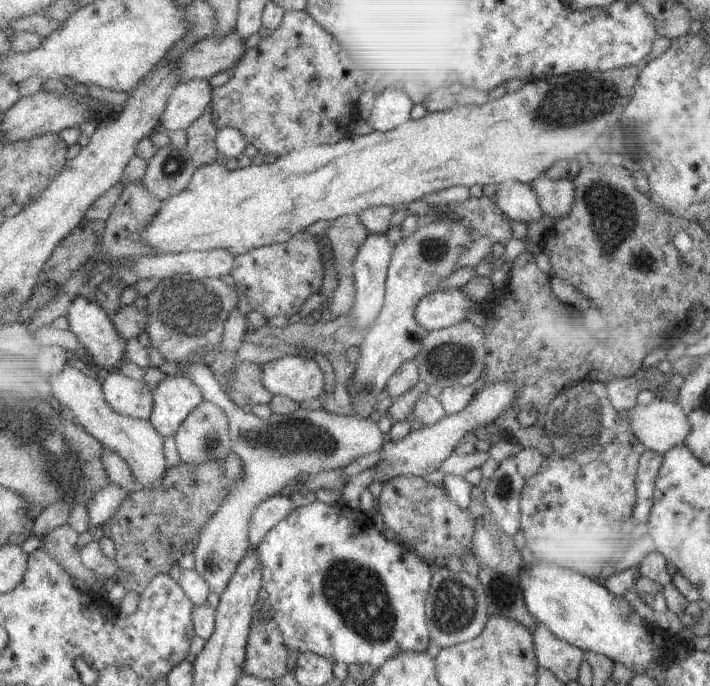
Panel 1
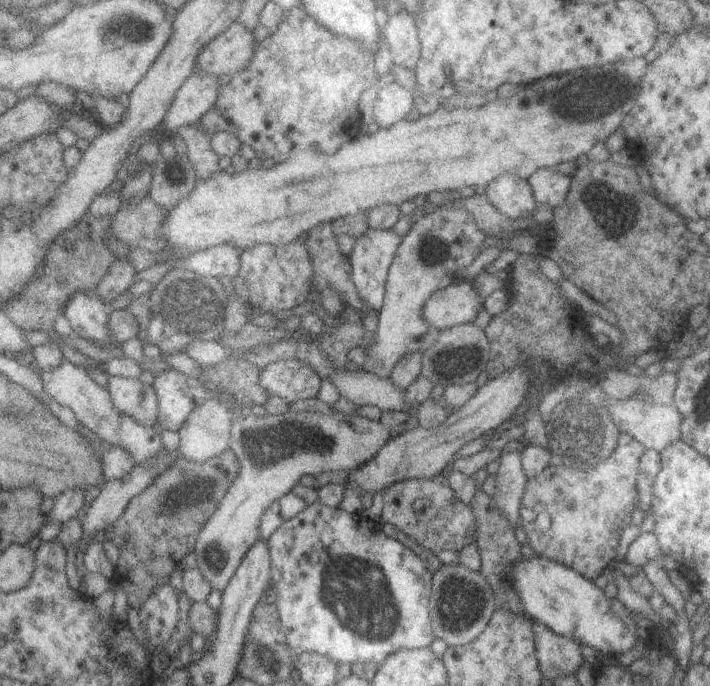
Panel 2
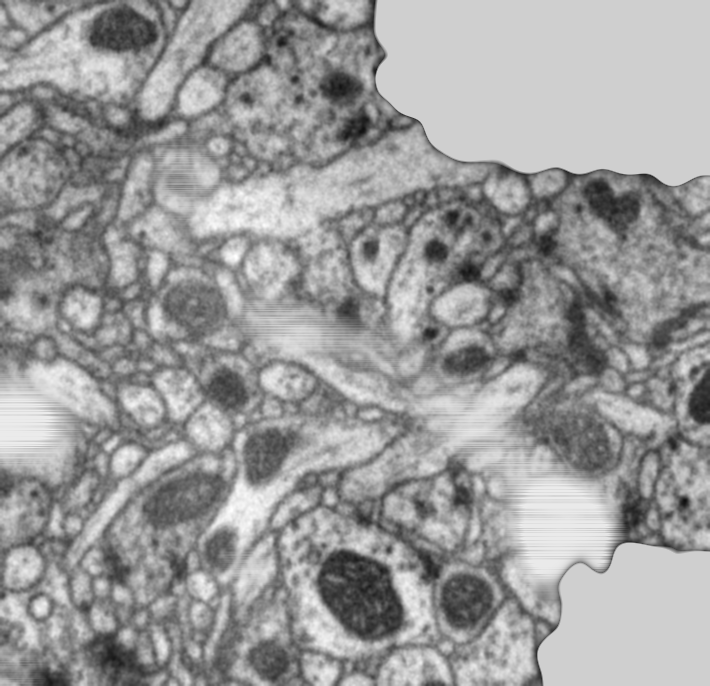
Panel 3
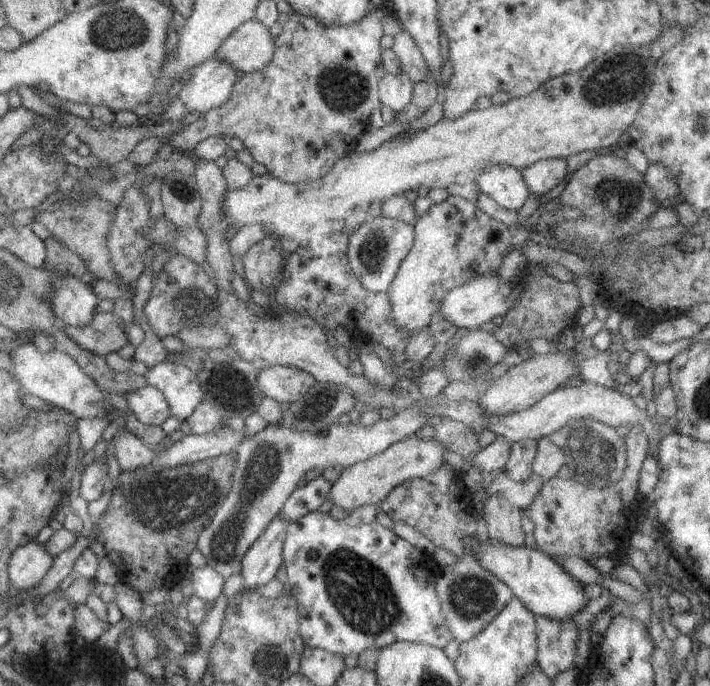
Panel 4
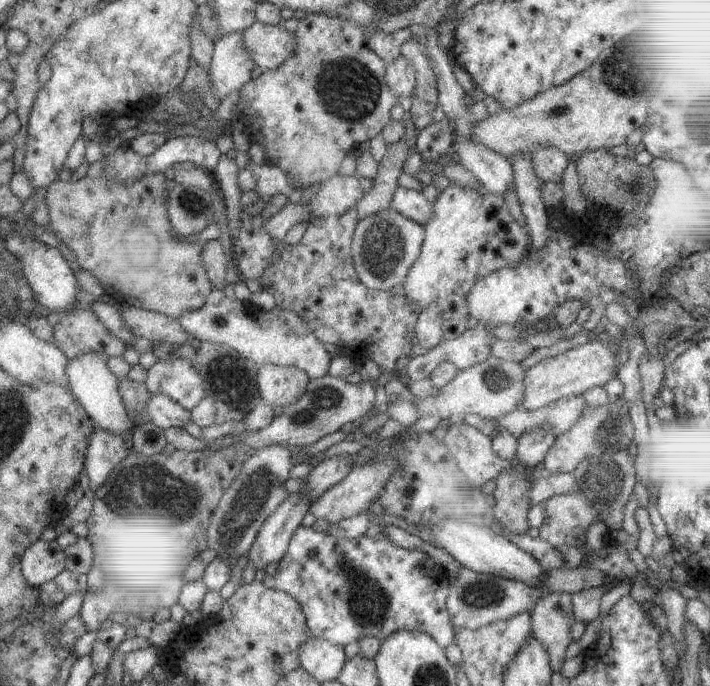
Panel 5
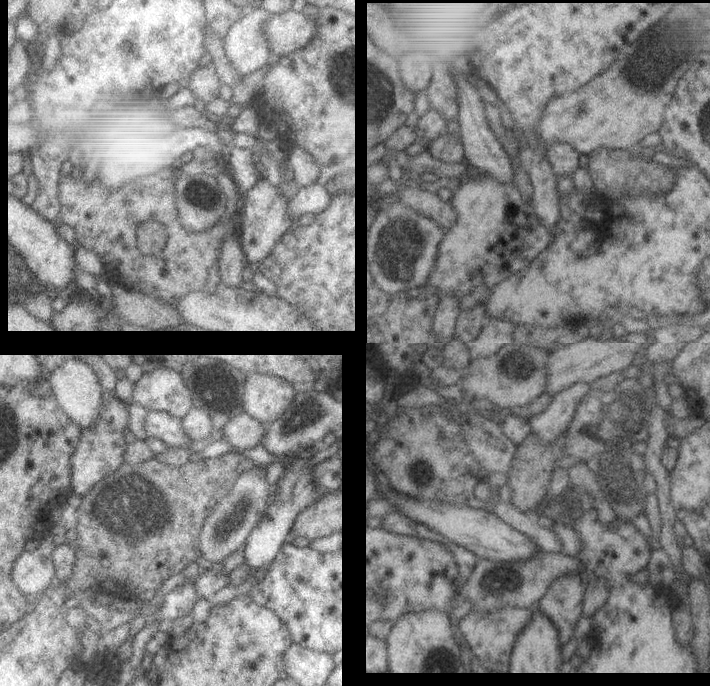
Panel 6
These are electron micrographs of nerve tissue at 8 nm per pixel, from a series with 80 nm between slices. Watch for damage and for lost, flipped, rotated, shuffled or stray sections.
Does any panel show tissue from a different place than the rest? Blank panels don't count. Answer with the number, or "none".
none

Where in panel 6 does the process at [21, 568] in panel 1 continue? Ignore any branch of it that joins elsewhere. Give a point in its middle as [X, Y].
[33, 570]

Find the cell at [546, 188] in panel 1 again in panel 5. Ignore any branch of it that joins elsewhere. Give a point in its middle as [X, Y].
[548, 162]

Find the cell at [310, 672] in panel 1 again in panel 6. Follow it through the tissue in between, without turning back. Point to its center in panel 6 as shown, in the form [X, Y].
[309, 669]

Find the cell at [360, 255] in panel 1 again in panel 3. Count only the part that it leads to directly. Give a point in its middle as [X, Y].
[372, 254]

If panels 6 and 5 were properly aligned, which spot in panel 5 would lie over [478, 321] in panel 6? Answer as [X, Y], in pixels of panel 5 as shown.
[466, 318]

